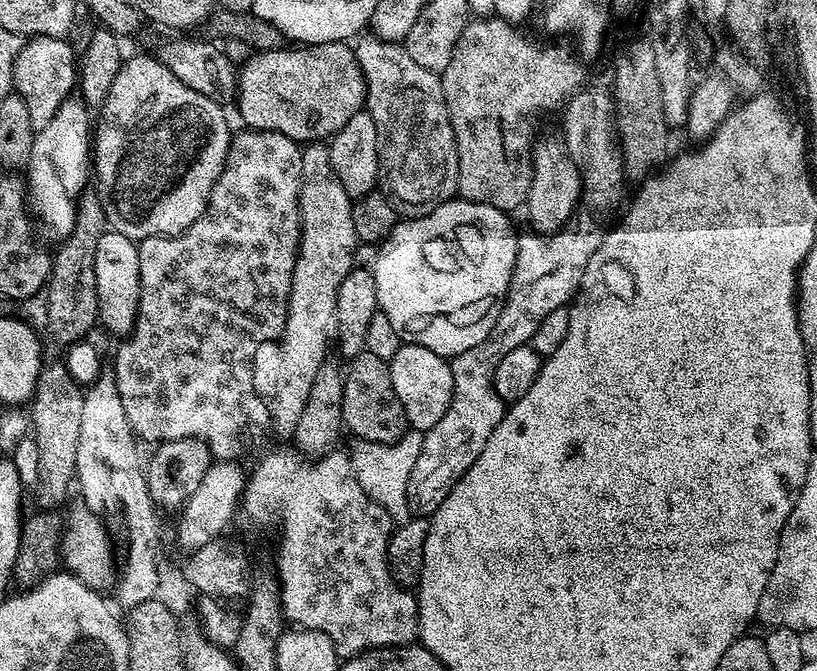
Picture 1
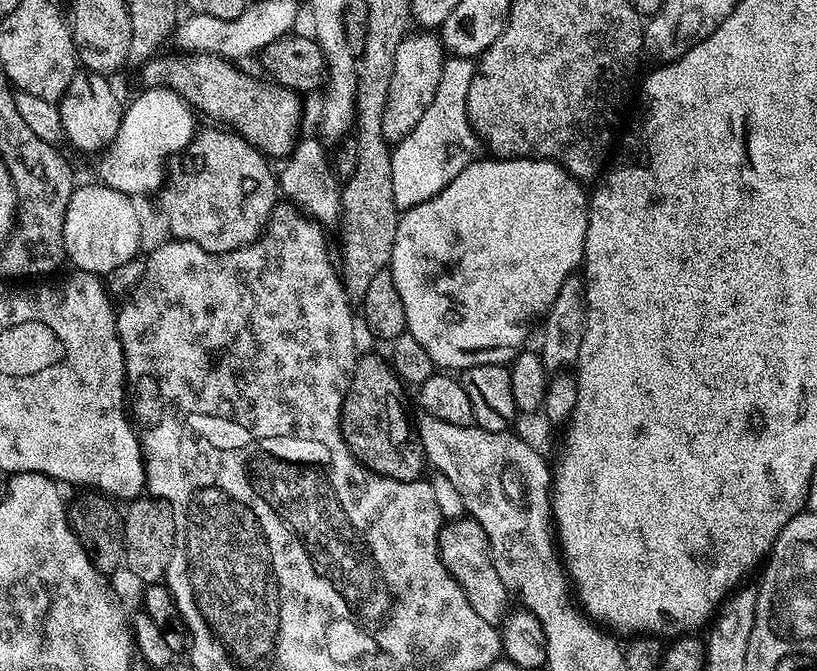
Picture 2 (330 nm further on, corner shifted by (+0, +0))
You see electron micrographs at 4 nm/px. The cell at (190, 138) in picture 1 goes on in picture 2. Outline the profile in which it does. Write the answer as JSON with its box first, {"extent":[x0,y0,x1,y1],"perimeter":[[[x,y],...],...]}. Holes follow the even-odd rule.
{"extent":[158,131,278,252],"perimeter":[[[197,131],[191,144],[179,157],[180,164],[171,165],[170,175],[158,196],[171,235],[178,240],[193,240],[207,252],[229,252],[252,244],[267,229],[272,209],[278,203],[278,180],[274,168],[268,165],[271,163],[235,131],[220,131],[224,132]]]}

